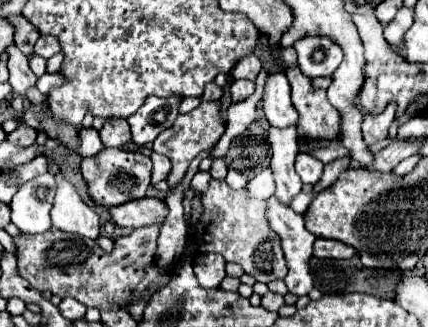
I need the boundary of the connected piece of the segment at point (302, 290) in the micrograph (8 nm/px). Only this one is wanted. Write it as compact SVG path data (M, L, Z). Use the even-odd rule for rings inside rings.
M275 195L267 199L267 223L279 235L285 259L289 261L289 273L285 277L287 289L295 295L307 295L313 289L309 257L315 237L305 229L303 217L289 205L283 205Z

